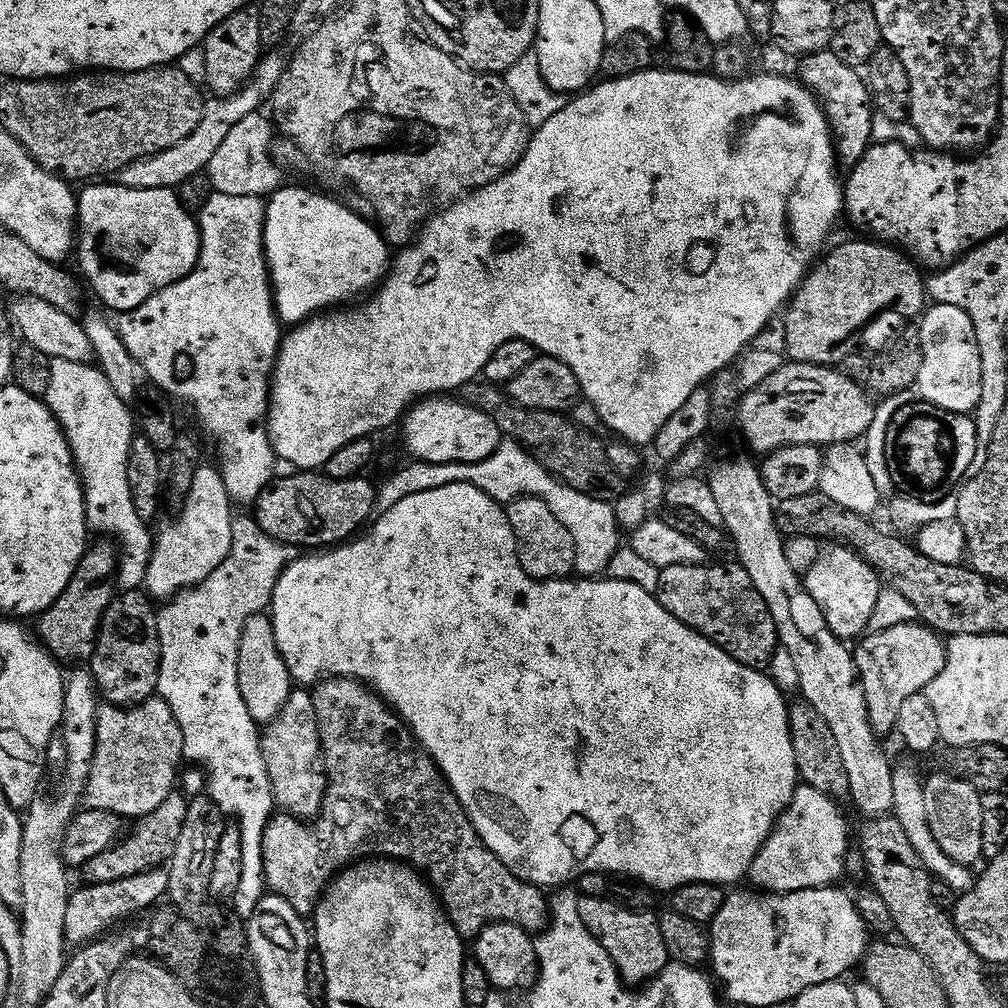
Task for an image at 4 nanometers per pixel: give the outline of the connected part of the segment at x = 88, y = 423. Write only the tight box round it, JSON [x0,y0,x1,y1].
[46,360,154,592]

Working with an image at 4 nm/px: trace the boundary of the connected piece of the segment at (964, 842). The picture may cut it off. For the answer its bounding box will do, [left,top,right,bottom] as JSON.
[923,771,984,866]

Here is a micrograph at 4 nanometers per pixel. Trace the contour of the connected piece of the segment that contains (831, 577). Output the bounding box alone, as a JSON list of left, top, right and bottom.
[803,546,882,642]

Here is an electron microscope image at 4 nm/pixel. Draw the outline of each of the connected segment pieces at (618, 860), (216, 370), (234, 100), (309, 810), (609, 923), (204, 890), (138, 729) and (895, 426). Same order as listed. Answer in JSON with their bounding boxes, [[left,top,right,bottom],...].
[[270,484,798,894],[118,192,282,506],[118,54,286,190],[260,691,328,822],[578,896,670,986],[167,794,226,914],[83,698,184,818],[886,402,982,498]]

